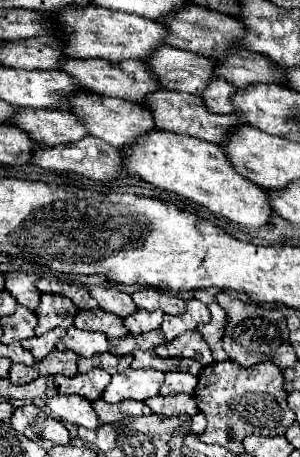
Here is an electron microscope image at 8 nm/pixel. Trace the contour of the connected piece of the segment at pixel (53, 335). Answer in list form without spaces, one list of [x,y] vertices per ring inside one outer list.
[[[52,329],[48,331],[46,335],[42,337],[30,337],[30,339],[24,339],[22,341],[22,347],[28,349],[36,359],[44,359],[56,345],[56,341],[60,339],[62,335],[62,329]]]

